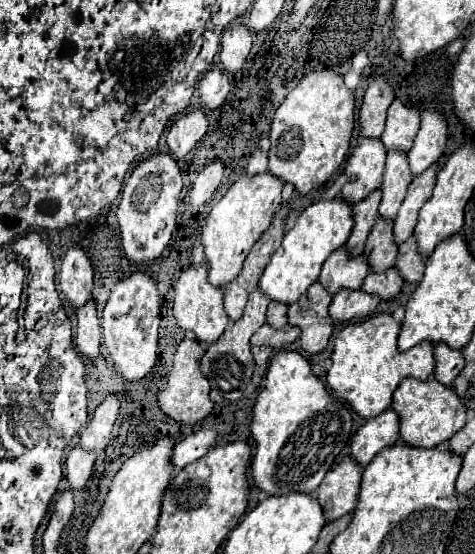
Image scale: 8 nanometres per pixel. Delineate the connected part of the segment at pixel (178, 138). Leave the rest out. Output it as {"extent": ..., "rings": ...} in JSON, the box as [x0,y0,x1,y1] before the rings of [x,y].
{"extent":[168,110,208,158],"rings":[[[194,110],[182,118],[178,118],[168,130],[168,146],[172,156],[184,158],[206,134],[208,120],[202,110]]]}

